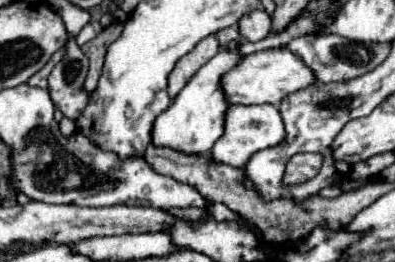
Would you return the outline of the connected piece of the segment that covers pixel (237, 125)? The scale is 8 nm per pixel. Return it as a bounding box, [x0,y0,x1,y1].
[212,105,286,167]

